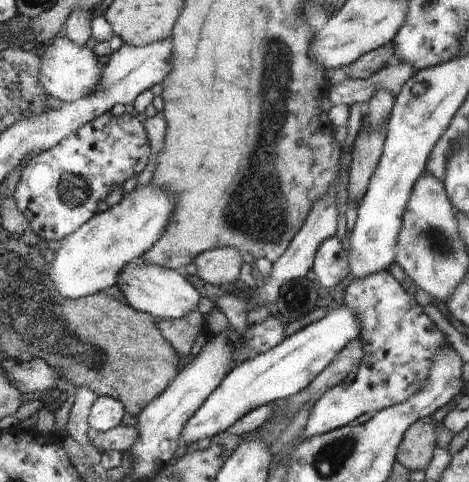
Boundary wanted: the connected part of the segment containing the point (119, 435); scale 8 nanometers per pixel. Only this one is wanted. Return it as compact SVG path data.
M123 424L105 432L97 432L90 428L88 439L102 454L110 450L117 450L117 452L125 454L139 439L139 432L135 427L124 426Z

